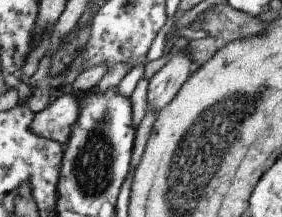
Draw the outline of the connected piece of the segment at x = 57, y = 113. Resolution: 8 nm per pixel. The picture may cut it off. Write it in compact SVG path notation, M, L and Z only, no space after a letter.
M70 92L58 97L42 112L35 114L31 131L39 137L58 141L65 146L73 126L81 117L82 92Z

